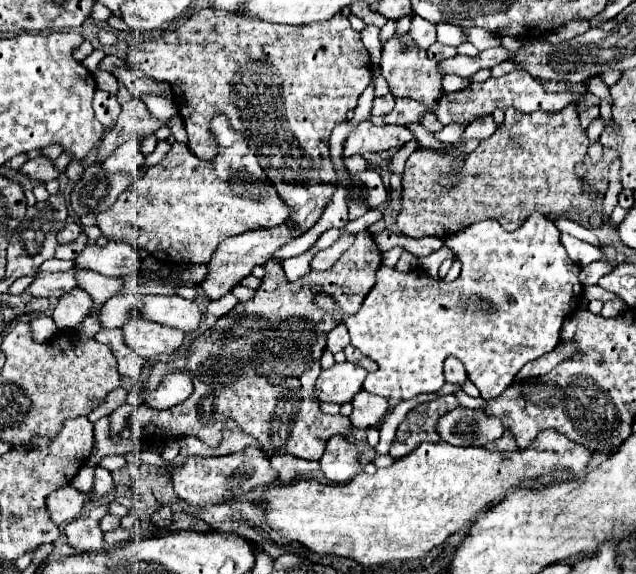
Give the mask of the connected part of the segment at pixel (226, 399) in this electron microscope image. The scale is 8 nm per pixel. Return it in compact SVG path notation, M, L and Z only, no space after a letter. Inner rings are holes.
M369 230L357 232L355 242L349 250L341 254L341 258L329 268L329 270L309 270L309 274L301 276L295 282L289 282L283 272L283 260L269 260L265 268L265 278L261 280L261 286L255 290L255 296L247 302L239 302L229 314L221 316L213 328L203 332L201 336L193 338L191 344L185 348L185 352L179 356L177 362L155 362L151 366L149 378L145 380L143 388L155 390L161 382L161 378L167 372L173 370L189 370L195 380L195 392L183 402L167 410L155 410L147 404L141 404L135 408L131 414L133 426L143 430L147 444L159 444L165 438L181 438L181 436L197 436L209 446L217 446L221 440L221 428L223 420L227 416L235 418L237 424L251 436L255 436L265 454L293 454L297 458L305 460L319 460L327 438L341 434L341 436L351 436L351 422L347 416L331 416L323 414L319 410L319 400L315 398L315 380L321 374L321 354L325 350L327 342L327 332L335 328L337 324L343 322L343 316L352 315L358 312L365 294L373 288L375 284L375 274L377 266L381 266L383 258L373 242L373 236ZM315 292L327 292L331 294L339 305L339 310L334 313L317 310L313 306L313 294Z

